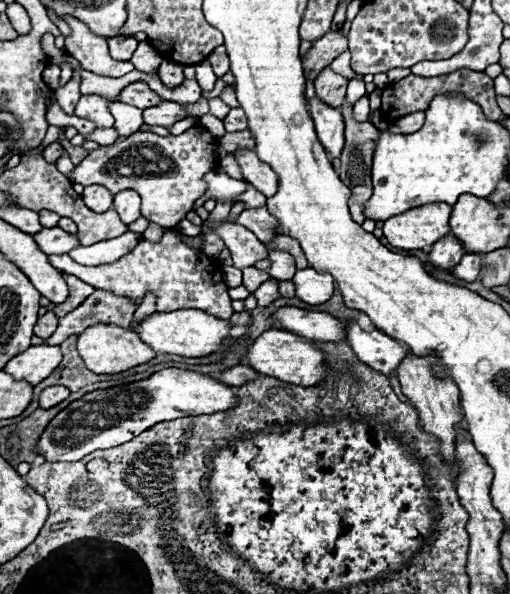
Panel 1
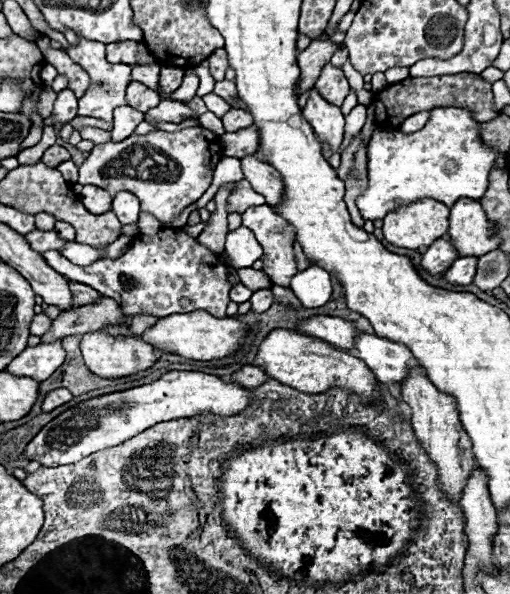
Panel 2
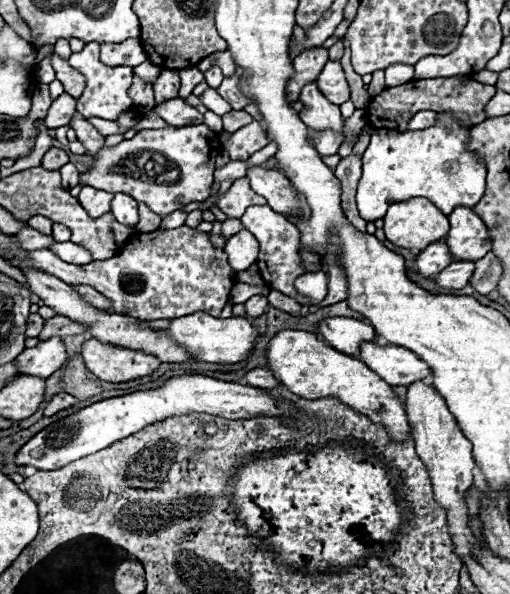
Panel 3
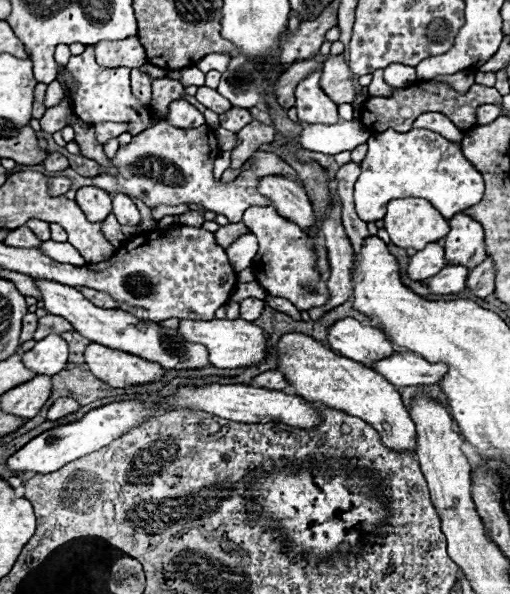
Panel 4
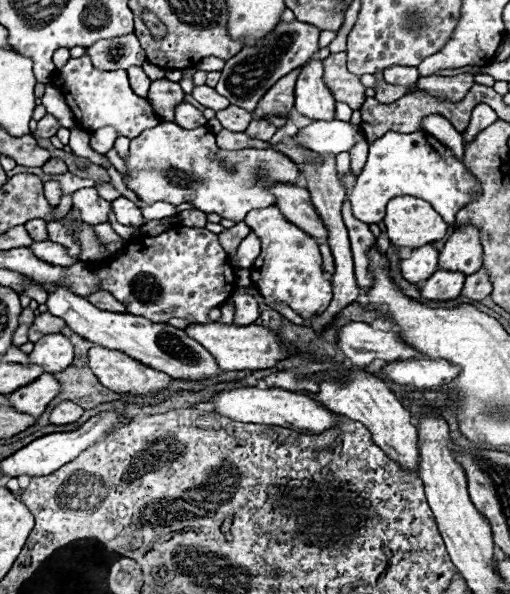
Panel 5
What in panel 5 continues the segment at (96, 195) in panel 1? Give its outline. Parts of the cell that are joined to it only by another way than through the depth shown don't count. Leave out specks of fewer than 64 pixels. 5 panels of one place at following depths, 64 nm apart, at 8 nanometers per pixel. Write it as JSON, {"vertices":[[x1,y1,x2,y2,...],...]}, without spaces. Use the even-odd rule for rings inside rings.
{"vertices":[[82,188,72,194,72,206,80,212,82,222,100,224,108,220,110,202,102,200,94,188]]}

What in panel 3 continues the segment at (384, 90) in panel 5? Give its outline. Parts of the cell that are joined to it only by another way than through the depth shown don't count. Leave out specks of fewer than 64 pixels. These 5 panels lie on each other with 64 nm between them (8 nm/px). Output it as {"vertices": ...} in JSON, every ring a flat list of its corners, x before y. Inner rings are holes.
{"vertices":[[376,70,374,74,372,74,372,82,368,84,368,94,372,96,372,94,382,94,382,90,386,88,386,84,384,84,384,70]]}

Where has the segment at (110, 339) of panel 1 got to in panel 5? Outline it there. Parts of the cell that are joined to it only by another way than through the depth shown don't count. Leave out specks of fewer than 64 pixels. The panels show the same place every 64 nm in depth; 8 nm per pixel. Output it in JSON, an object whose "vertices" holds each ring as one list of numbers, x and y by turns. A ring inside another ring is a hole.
{"vertices":[[94,346,88,352,88,360,102,386,118,394,154,396,166,390,172,382,168,374,160,374,158,370,144,366,120,350]]}

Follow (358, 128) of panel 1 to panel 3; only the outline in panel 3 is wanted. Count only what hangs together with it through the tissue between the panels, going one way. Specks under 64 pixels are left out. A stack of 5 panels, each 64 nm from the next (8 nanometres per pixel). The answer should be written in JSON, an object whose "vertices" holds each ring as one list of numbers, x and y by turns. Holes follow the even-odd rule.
{"vertices":[[348,156,348,158,340,160,334,174,336,174,336,178,340,180,340,186,342,186,342,210,344,210,348,224,352,224,358,232,366,232,366,220,362,220,358,216,356,202,354,202,356,186,358,186,358,180,362,176,360,156]]}

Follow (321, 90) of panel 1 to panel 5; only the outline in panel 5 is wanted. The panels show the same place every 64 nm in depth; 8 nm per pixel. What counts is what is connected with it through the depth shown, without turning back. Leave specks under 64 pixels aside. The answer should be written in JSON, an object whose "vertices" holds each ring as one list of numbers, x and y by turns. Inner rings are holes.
{"vertices":[[346,52,330,54,324,60,324,80,336,102,348,102,352,110,358,110,366,100,366,86,360,82,360,76,346,70]]}

